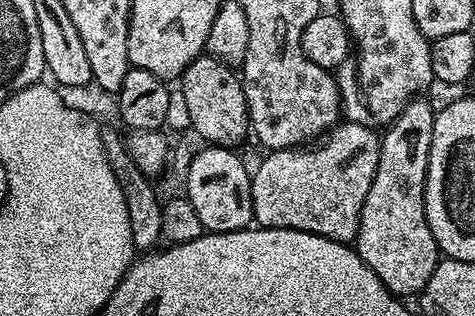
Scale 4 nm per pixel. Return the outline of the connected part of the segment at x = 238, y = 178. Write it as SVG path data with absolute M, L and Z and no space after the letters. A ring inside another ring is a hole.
M226 146L203 147L196 159L188 166L188 190L186 197L194 204L198 220L202 220L205 231L221 234L235 230L247 230L253 225L252 176L249 167L244 167L235 149Z

